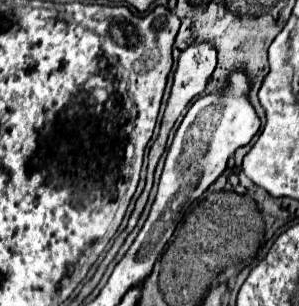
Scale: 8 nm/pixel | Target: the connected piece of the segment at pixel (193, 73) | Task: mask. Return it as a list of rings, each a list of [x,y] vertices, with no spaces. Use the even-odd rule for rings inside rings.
[[[197,44],[197,46],[189,46],[187,50],[181,52],[181,58],[179,58],[179,64],[177,64],[177,70],[175,70],[175,76],[173,76],[173,86],[171,86],[171,96],[169,96],[169,102],[167,102],[167,108],[165,108],[165,114],[163,114],[163,122],[161,122],[161,132],[157,136],[157,140],[153,142],[151,150],[149,150],[149,170],[147,170],[147,178],[151,180],[153,178],[153,170],[155,170],[155,164],[157,160],[161,158],[163,150],[165,150],[165,144],[167,144],[167,136],[175,124],[175,120],[181,116],[181,112],[187,108],[187,104],[199,96],[205,94],[205,88],[207,88],[207,82],[215,70],[215,48],[211,44]]]

